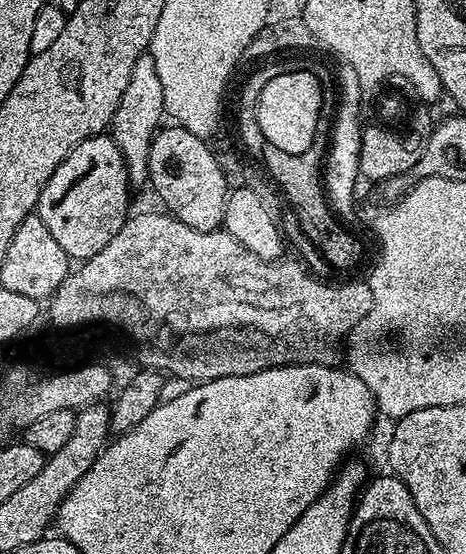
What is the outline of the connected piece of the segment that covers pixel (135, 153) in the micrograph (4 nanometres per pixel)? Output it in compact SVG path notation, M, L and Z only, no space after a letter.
M152 55L140 56L135 62L135 70L131 70L131 78L127 81L127 90L123 90L123 98L119 98L119 106L113 115L111 135L115 146L125 159L129 170L130 185L145 184L149 178L149 151L153 137L157 135L163 124L163 94L161 83L155 74L155 62Z

